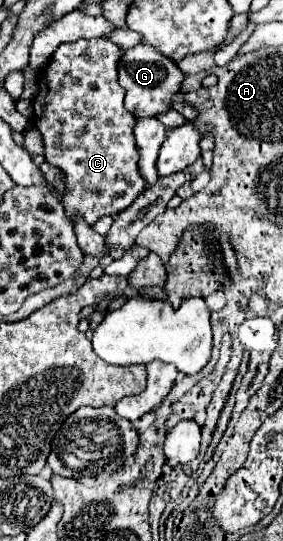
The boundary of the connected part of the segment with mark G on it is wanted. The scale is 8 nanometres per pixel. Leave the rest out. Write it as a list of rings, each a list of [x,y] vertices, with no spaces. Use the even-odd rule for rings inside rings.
[[[139,43],[133,49],[125,49],[121,61],[117,65],[119,71],[119,85],[127,91],[125,107],[135,117],[155,117],[157,113],[165,113],[171,107],[171,99],[179,93],[183,73],[177,69],[173,61],[161,55],[153,45]]]

